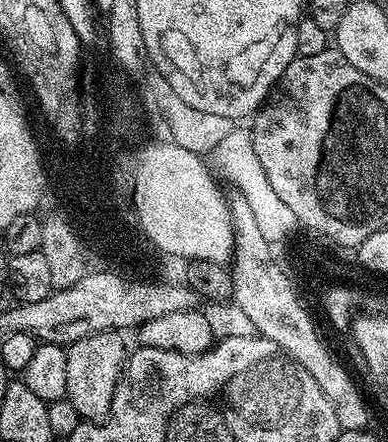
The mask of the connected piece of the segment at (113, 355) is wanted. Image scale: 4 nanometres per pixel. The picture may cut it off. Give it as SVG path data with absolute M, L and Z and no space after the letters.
M117 330L98 332L84 337L66 347L68 357L68 389L66 399L74 406L74 411L86 421L98 421L105 417L112 405L116 385L126 368L128 346Z

